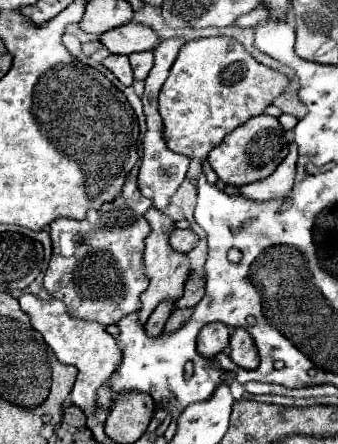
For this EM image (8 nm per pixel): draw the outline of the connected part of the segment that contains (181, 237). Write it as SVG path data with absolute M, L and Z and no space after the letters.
M174 229L174 233L170 235L170 245L182 253L188 253L192 247L196 247L196 243L198 235L192 229Z

